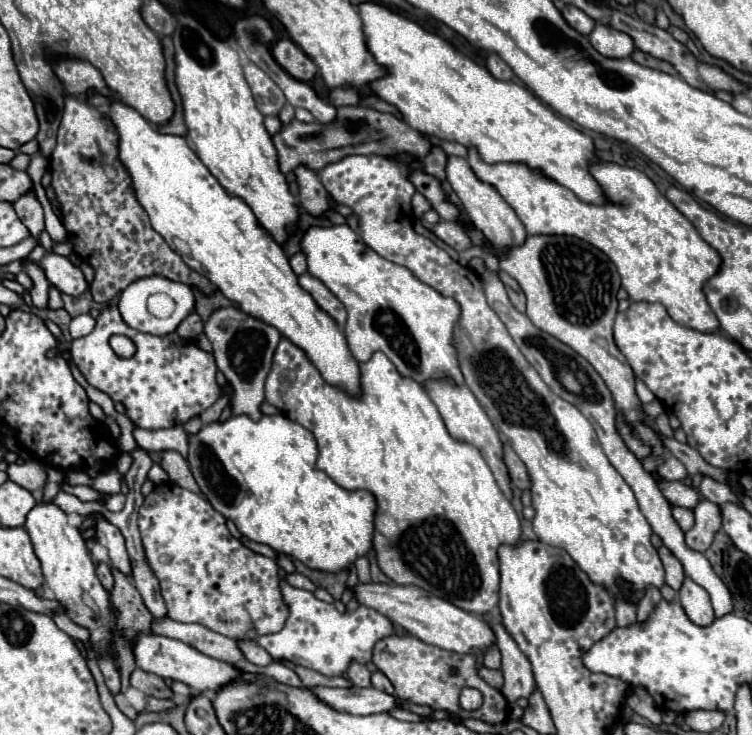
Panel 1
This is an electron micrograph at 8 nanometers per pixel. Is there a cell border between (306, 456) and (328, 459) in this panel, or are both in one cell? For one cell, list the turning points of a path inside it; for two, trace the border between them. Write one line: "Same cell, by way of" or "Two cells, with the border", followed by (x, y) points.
Two cells, with the border (306, 429), (309, 429), (316, 438), (319, 451), (316, 467), (320, 471), (327, 473), (330, 479), (333, 479), (340, 485)

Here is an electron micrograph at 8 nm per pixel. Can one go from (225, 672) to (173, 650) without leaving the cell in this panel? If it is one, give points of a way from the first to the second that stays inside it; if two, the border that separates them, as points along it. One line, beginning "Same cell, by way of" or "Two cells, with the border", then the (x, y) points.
Same cell, by way of (200, 661)

